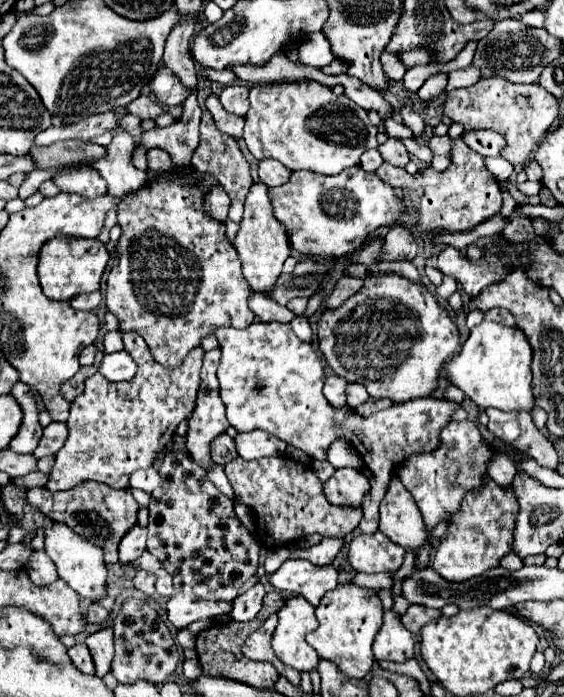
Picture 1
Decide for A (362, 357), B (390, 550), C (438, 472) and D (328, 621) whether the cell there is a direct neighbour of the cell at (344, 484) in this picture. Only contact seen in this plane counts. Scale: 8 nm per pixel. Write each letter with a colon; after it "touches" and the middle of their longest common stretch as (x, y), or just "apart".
A: apart
B: apart
C: apart
D: apart

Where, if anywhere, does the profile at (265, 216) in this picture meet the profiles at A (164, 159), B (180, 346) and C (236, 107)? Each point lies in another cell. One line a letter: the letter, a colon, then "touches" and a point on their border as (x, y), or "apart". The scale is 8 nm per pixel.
A: apart
B: touches (240, 267)
C: apart

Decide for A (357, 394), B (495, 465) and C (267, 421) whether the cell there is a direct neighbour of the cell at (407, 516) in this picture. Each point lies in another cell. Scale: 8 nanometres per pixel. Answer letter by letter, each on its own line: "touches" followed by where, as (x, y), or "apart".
A: apart
B: apart
C: touches (381, 501)

